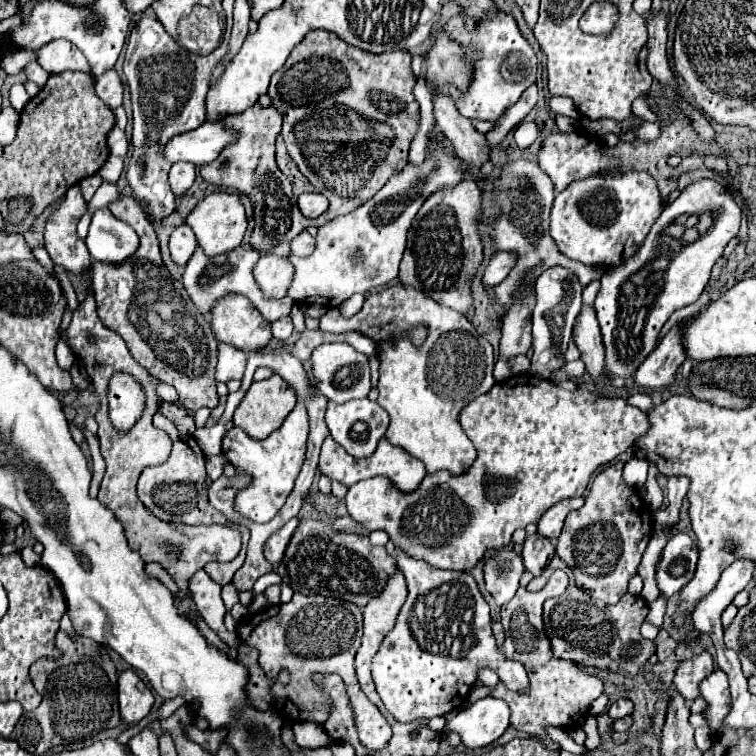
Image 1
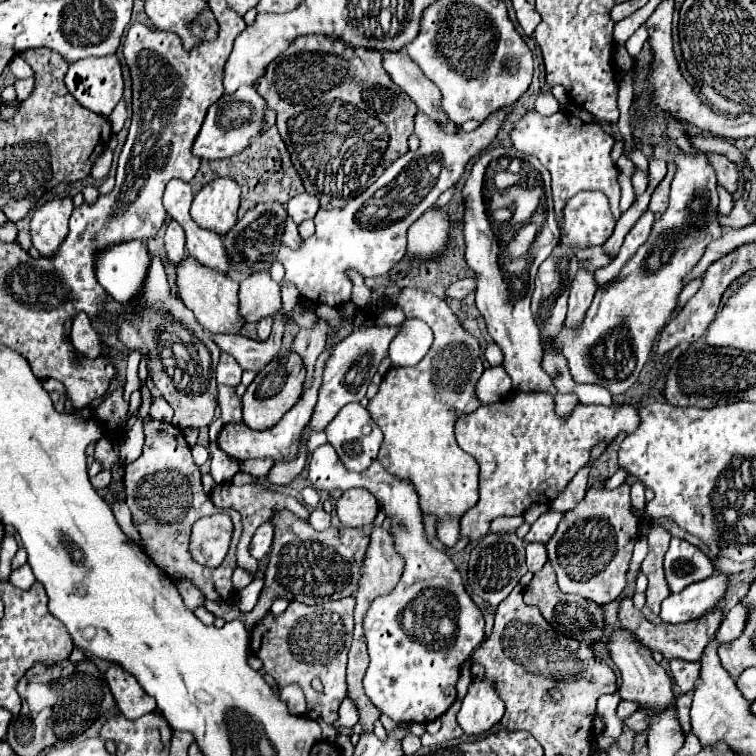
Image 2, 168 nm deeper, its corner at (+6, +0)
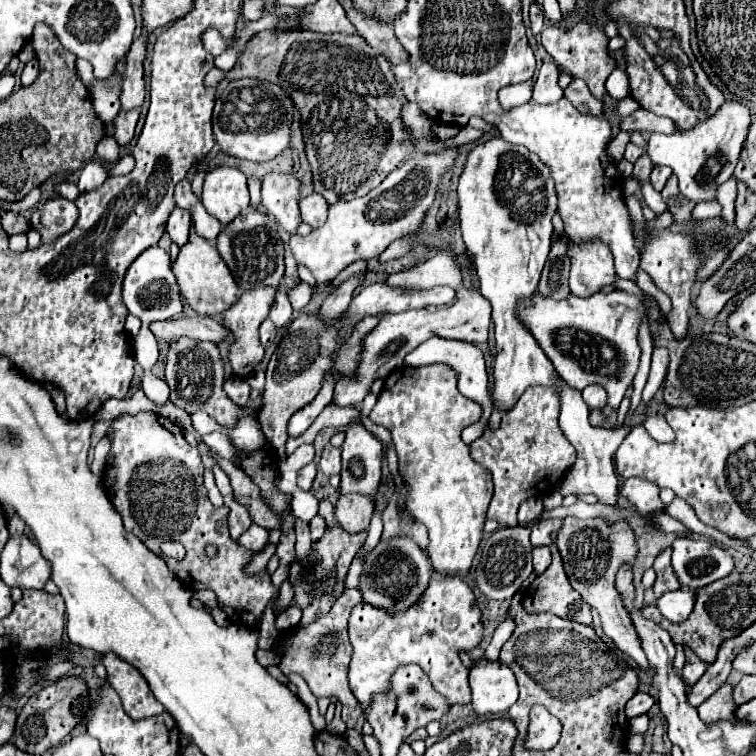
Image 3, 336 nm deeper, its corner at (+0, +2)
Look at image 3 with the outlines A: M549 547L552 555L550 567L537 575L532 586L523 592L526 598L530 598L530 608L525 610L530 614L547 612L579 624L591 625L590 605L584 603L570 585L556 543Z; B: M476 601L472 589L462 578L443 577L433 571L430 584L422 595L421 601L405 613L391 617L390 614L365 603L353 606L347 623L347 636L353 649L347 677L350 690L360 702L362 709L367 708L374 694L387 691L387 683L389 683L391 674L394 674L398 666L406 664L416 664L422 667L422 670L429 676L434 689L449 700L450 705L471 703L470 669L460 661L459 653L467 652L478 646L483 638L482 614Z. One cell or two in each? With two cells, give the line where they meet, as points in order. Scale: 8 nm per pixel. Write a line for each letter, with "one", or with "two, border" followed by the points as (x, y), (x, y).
A: one
B: one

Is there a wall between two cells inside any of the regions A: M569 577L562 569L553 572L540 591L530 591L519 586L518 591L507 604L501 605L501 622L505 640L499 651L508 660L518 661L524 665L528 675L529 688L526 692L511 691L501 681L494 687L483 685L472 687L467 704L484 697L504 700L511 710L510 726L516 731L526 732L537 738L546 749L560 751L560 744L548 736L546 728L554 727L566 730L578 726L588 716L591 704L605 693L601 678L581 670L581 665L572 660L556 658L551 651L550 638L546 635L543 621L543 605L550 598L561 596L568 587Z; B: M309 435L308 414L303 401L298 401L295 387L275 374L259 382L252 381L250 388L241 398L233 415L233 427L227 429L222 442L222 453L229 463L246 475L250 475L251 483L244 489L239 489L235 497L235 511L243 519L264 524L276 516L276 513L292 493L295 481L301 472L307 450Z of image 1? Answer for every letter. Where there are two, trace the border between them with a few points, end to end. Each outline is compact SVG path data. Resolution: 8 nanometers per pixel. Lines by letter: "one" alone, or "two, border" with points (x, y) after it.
A: one
B: two, border (298, 401), (281, 425), (266, 437), (258, 439), (239, 427), (233, 427)

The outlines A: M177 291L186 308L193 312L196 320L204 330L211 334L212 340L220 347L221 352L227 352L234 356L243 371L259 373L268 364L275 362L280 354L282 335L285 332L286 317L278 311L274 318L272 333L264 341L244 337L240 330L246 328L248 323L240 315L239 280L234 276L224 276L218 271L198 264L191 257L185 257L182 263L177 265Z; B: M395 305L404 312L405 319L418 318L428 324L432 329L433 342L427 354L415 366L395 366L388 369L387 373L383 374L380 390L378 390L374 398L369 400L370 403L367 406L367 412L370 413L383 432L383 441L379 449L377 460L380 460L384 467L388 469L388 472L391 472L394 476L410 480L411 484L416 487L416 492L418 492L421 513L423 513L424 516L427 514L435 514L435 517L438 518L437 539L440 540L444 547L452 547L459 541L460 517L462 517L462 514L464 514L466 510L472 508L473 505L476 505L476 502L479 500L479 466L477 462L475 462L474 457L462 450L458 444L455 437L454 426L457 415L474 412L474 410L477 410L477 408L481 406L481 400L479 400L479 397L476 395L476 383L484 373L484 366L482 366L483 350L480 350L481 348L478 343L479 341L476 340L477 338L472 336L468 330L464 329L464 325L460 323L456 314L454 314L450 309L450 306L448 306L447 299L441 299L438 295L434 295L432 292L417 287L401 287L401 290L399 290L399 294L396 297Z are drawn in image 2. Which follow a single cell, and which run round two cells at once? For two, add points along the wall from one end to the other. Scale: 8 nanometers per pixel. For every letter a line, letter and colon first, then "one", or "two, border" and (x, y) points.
A: two, border (239, 334), (219, 333), (211, 335)
B: one

